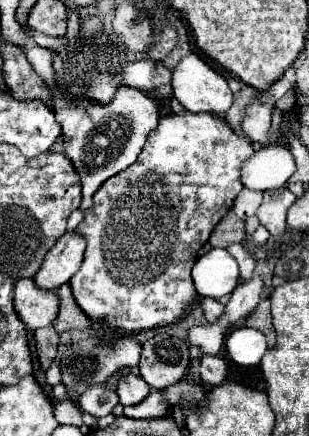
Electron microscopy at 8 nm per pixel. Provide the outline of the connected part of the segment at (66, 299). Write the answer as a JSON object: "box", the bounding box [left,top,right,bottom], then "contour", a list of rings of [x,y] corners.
{"box":[55,284,91,334],"contour":[[[63,284],[59,290],[59,298],[61,298],[61,308],[55,320],[57,330],[63,334],[67,330],[85,330],[89,328],[91,320],[89,316],[75,304],[75,298],[71,296],[71,284]]]}

